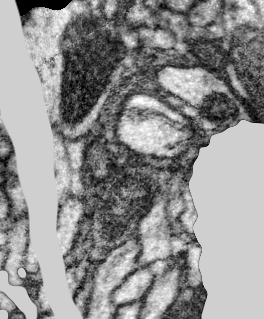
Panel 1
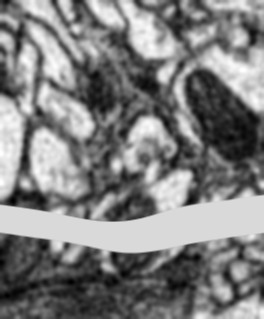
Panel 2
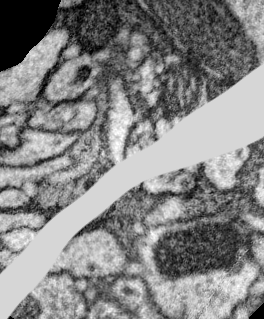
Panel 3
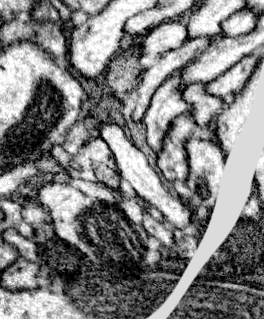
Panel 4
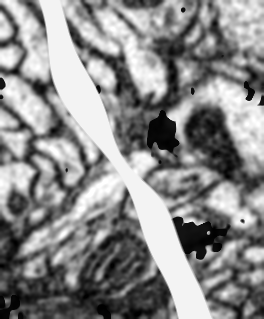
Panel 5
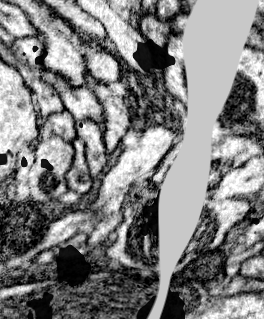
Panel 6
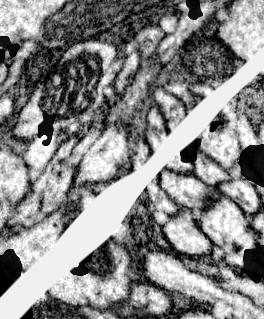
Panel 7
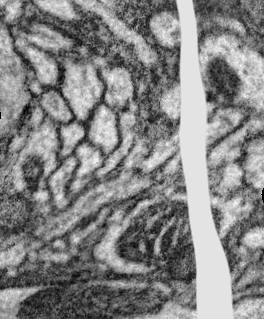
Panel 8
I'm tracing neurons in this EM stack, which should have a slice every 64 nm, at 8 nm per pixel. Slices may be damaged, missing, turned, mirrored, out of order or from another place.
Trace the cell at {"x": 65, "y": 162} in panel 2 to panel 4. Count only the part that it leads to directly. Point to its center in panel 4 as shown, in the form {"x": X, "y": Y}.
{"x": 207, "y": 166}

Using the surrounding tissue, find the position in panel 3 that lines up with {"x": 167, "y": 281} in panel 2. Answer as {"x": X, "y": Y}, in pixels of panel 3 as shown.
{"x": 222, "y": 80}

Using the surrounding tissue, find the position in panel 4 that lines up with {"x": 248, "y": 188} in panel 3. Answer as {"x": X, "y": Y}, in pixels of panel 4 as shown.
{"x": 27, "y": 205}

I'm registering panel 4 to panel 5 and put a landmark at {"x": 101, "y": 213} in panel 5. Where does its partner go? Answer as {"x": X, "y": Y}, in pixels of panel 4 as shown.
{"x": 137, "y": 188}

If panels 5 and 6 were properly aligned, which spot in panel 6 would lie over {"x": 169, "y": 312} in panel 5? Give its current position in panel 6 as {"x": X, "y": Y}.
{"x": 229, "y": 279}

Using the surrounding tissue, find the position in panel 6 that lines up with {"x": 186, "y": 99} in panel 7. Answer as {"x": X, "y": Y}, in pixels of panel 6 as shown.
{"x": 57, "y": 186}

